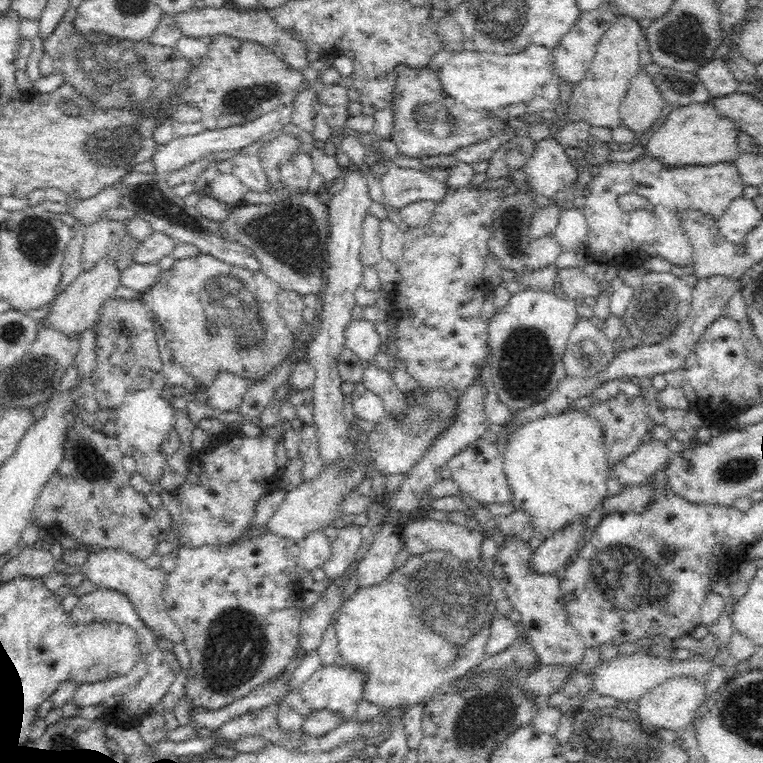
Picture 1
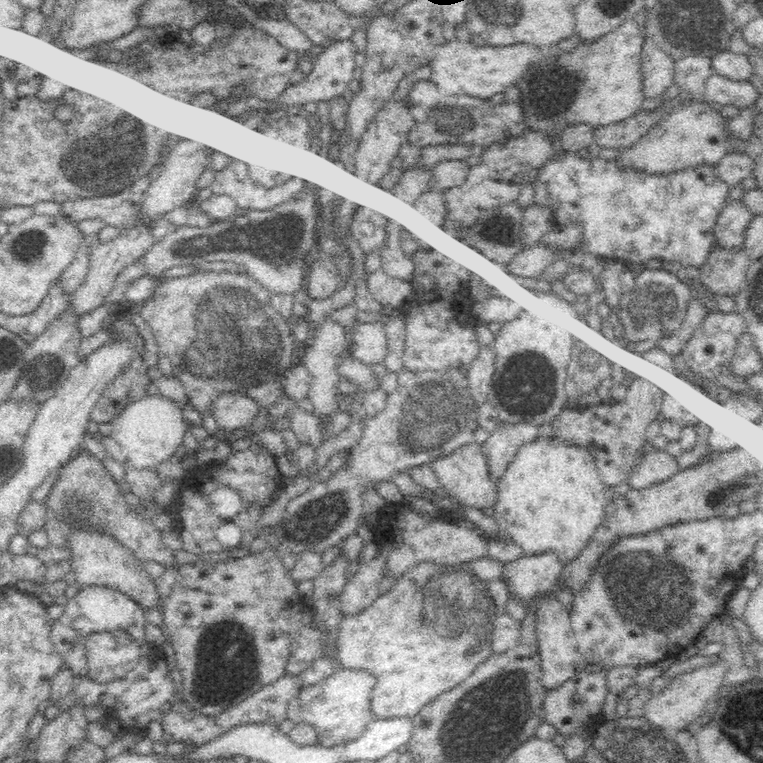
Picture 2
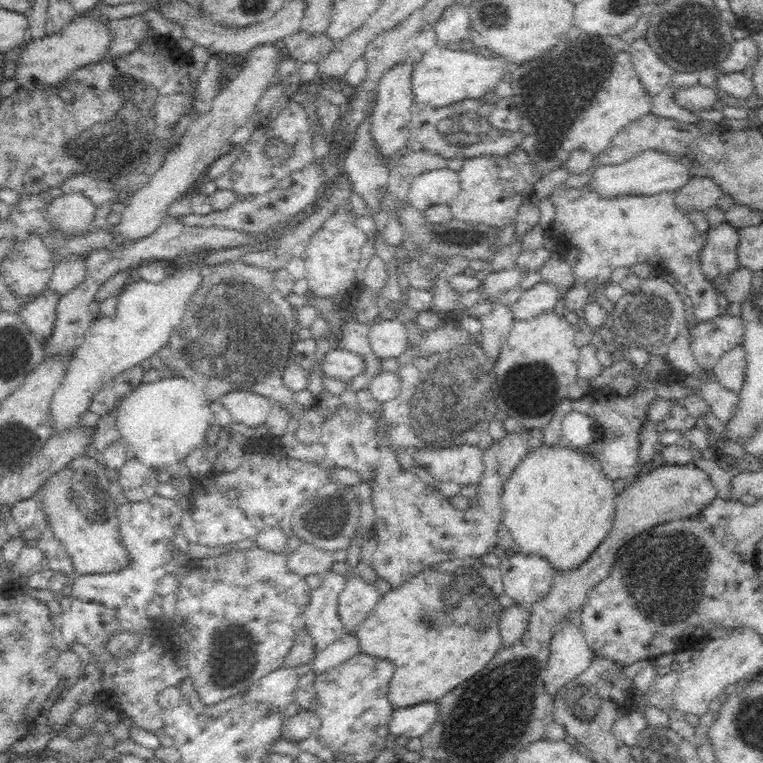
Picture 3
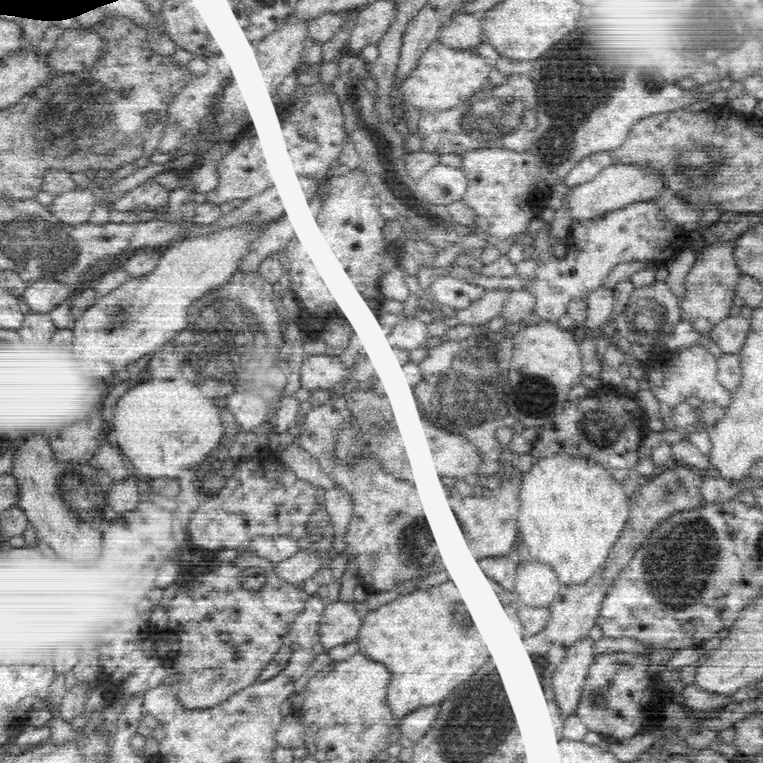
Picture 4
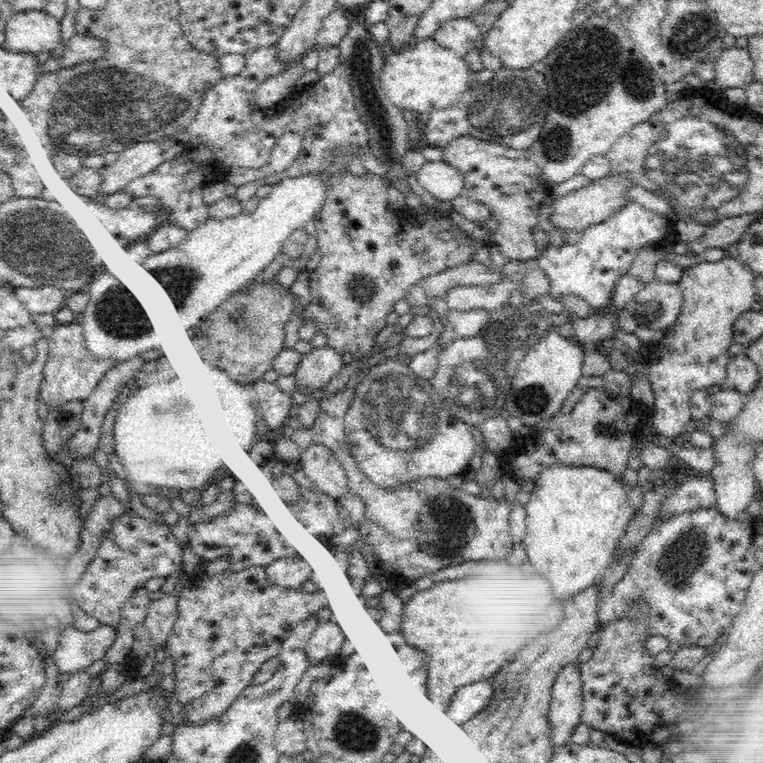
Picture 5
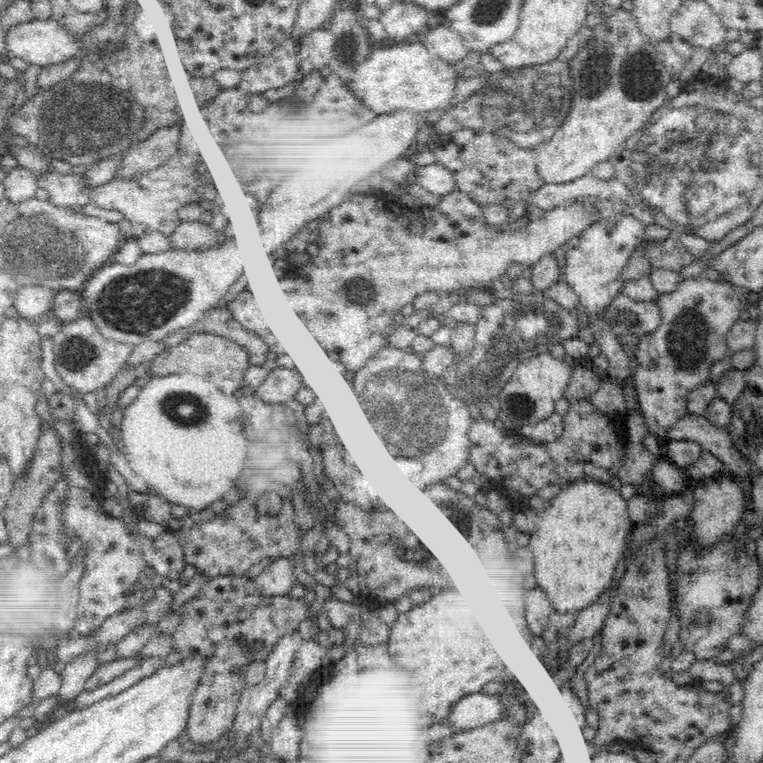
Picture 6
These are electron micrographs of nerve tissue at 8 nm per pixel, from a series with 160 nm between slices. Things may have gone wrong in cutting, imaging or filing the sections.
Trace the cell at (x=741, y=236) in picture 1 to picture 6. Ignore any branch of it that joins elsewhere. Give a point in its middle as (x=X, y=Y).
(x=677, y=359)

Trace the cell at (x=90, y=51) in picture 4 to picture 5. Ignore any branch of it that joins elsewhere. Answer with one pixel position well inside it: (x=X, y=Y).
(x=80, y=49)

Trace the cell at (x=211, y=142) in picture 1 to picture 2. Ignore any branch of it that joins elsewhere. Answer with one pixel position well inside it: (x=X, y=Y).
(x=331, y=73)

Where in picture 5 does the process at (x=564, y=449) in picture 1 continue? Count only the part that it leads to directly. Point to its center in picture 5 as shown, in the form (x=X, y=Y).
(x=576, y=515)

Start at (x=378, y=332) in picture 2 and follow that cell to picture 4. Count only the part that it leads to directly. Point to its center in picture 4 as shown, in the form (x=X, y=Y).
(x=409, y=335)

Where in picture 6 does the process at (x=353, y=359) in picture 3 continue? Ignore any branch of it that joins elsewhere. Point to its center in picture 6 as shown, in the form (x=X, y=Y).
(x=281, y=386)

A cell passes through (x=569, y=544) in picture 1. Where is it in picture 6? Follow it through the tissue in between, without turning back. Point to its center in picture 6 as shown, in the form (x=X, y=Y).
(x=538, y=607)

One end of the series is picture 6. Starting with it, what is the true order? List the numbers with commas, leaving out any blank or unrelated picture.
6, 5, 4, 3, 2, 1

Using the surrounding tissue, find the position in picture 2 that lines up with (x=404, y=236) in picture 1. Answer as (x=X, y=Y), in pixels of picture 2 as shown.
(x=400, y=244)

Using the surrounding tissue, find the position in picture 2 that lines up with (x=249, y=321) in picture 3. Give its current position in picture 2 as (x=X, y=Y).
(x=244, y=330)

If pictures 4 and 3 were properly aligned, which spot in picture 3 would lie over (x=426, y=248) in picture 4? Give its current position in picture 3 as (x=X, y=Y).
(x=416, y=252)

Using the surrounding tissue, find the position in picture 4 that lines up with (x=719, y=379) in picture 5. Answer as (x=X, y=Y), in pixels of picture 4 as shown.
(x=708, y=388)

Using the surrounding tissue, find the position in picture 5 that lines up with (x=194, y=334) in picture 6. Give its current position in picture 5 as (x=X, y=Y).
(x=217, y=320)

